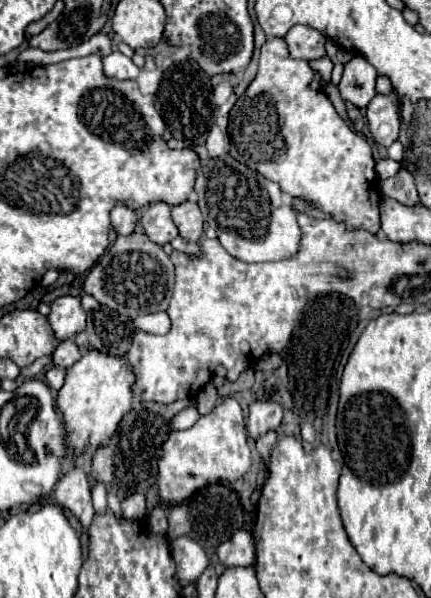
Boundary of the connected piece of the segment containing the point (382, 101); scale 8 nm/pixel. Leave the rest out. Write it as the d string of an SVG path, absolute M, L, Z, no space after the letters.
M395 92L389 96L377 94L369 102L365 118L373 140L381 146L391 146L399 136L399 98Z

